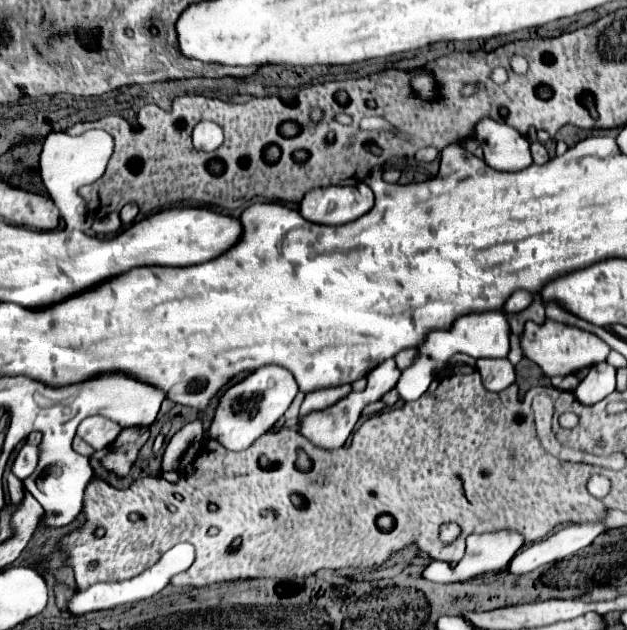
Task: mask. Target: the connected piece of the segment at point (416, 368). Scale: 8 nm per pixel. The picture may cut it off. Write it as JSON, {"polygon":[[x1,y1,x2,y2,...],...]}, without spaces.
{"polygon":[[519,289,505,301,501,311,467,313,467,315,457,317,449,329,433,329,433,331,429,331,425,341,417,347,417,357,415,357,413,365,407,367,399,377,399,383,397,383,395,389,399,391,401,399,403,401,419,399,429,389,435,373,439,373,447,365,447,361,457,353,465,353,465,355,469,355,473,359,479,359,479,357,507,357,509,349,511,349,511,343,509,343,511,327,509,327,507,315,509,313,521,313,531,303,533,303,533,295,529,291]]}

